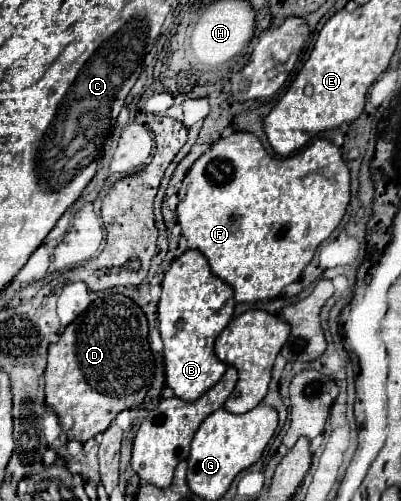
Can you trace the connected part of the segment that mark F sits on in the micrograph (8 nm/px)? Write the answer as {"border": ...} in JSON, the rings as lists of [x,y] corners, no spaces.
{"border":[[[233,132],[231,136],[221,138],[219,142],[215,142],[213,148],[209,152],[205,152],[191,166],[191,170],[185,176],[185,184],[187,184],[185,186],[185,194],[183,194],[183,198],[179,200],[179,206],[177,206],[177,222],[181,224],[181,234],[187,238],[189,248],[197,248],[199,252],[207,254],[207,260],[209,260],[211,270],[223,282],[231,284],[231,288],[235,290],[235,300],[237,302],[271,300],[271,298],[277,298],[285,290],[285,286],[293,284],[301,276],[301,272],[305,270],[305,266],[311,262],[311,258],[313,258],[315,250],[319,248],[319,244],[325,242],[331,236],[331,232],[339,226],[339,222],[343,220],[345,210],[349,206],[349,200],[351,200],[351,174],[349,174],[349,168],[347,168],[347,164],[343,160],[341,148],[335,146],[327,138],[317,138],[309,146],[305,146],[303,150],[299,150],[299,152],[295,152],[291,156],[271,156],[263,148],[261,140],[255,134],[251,134],[251,132]]]}

